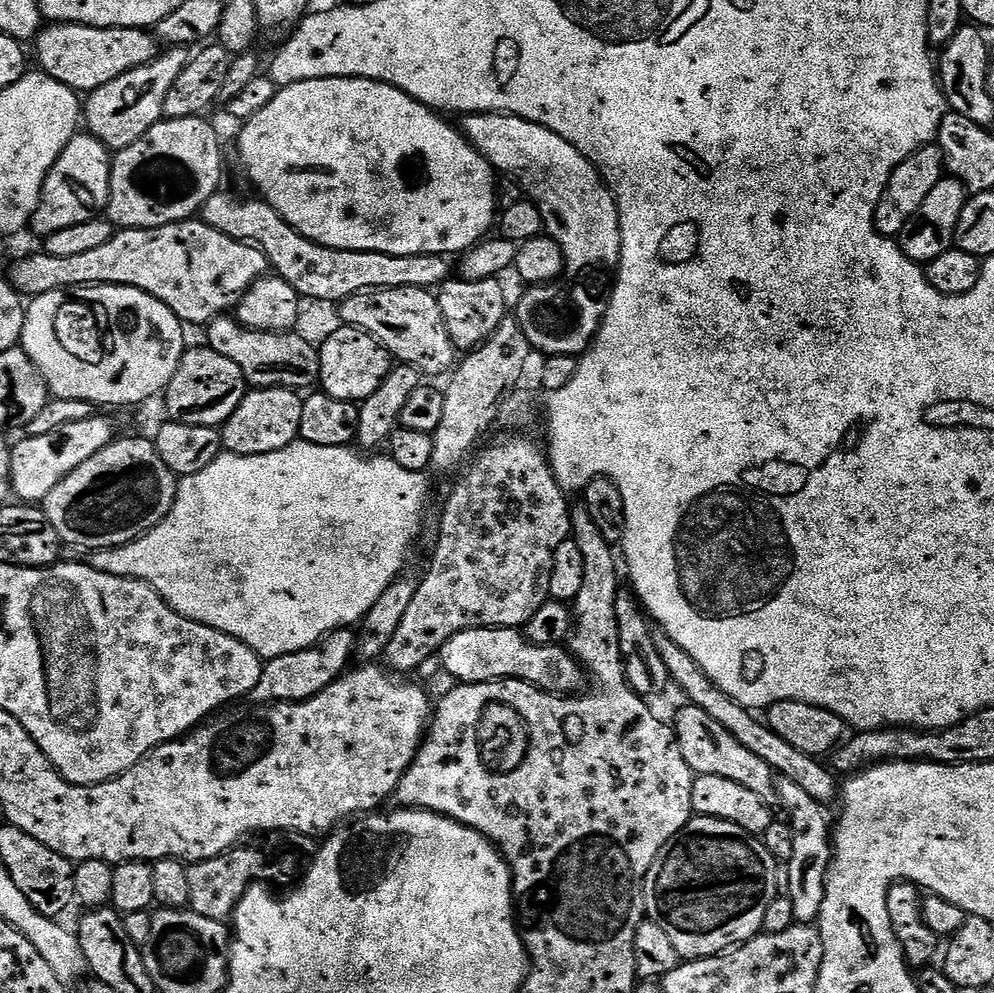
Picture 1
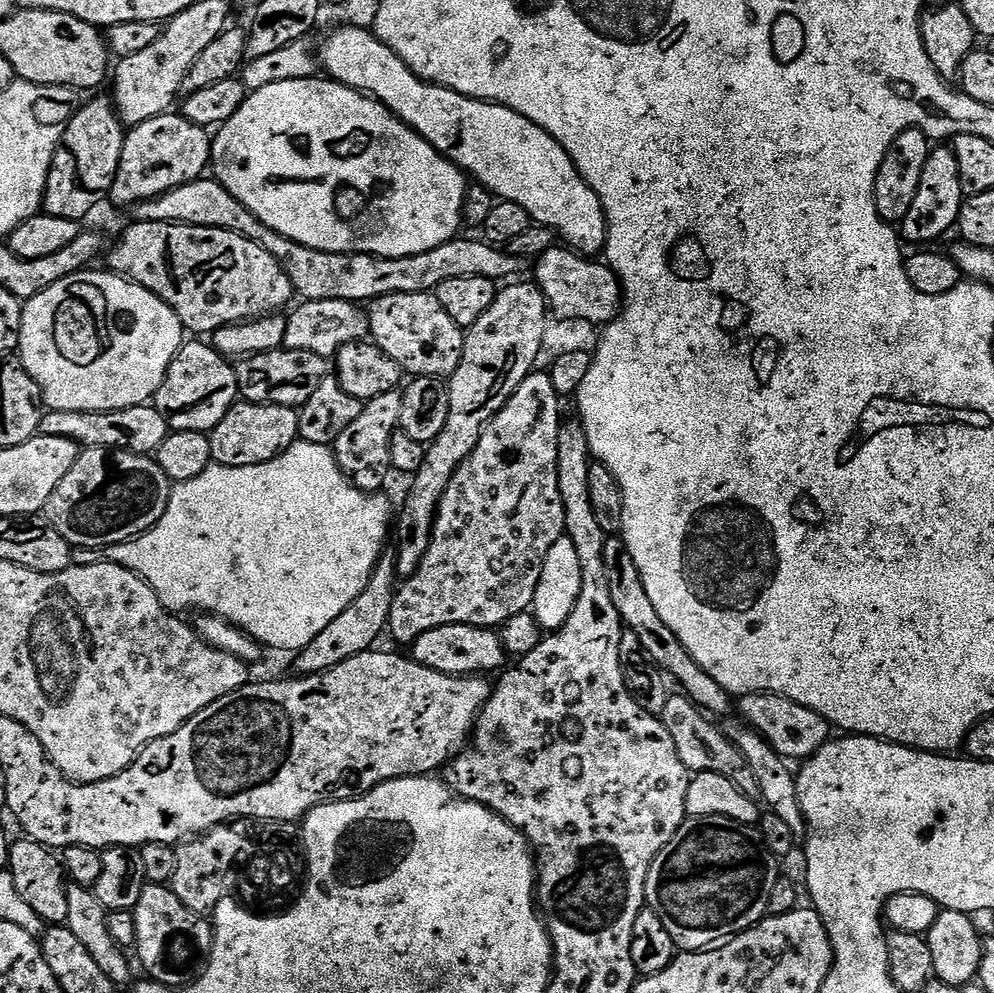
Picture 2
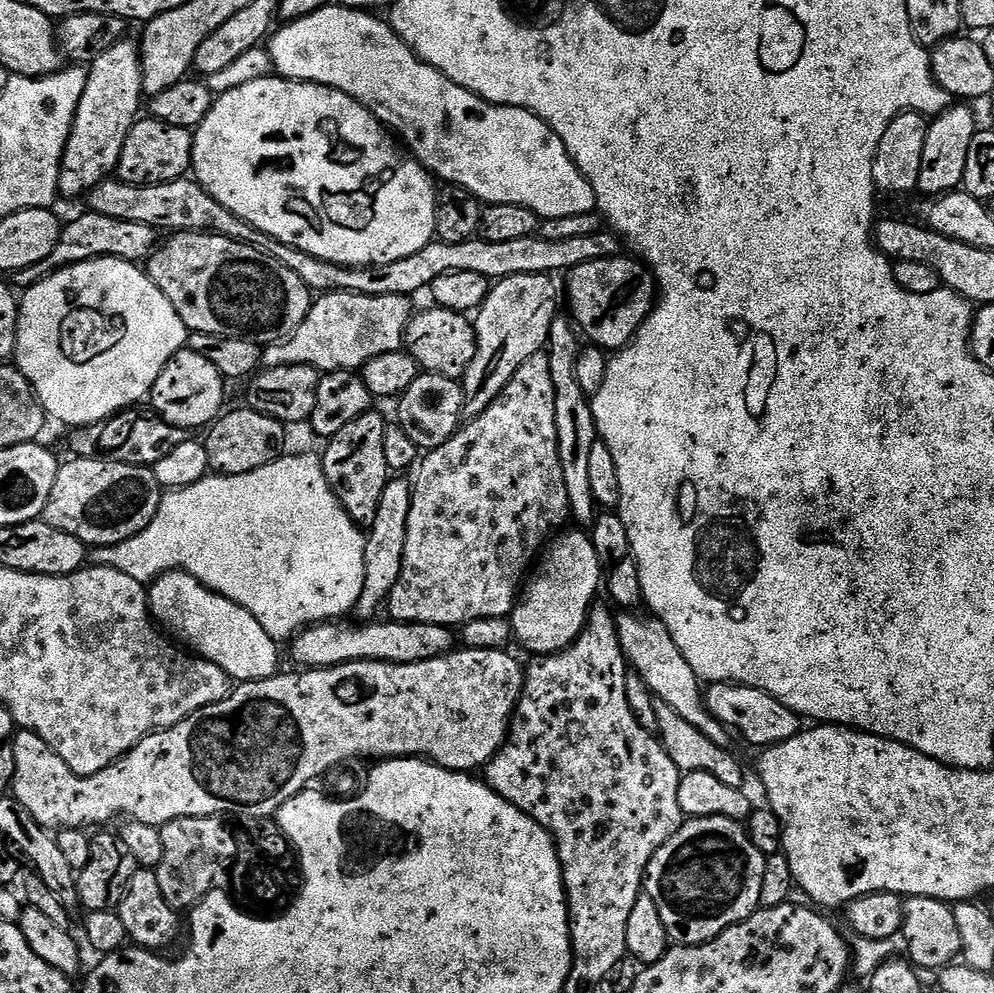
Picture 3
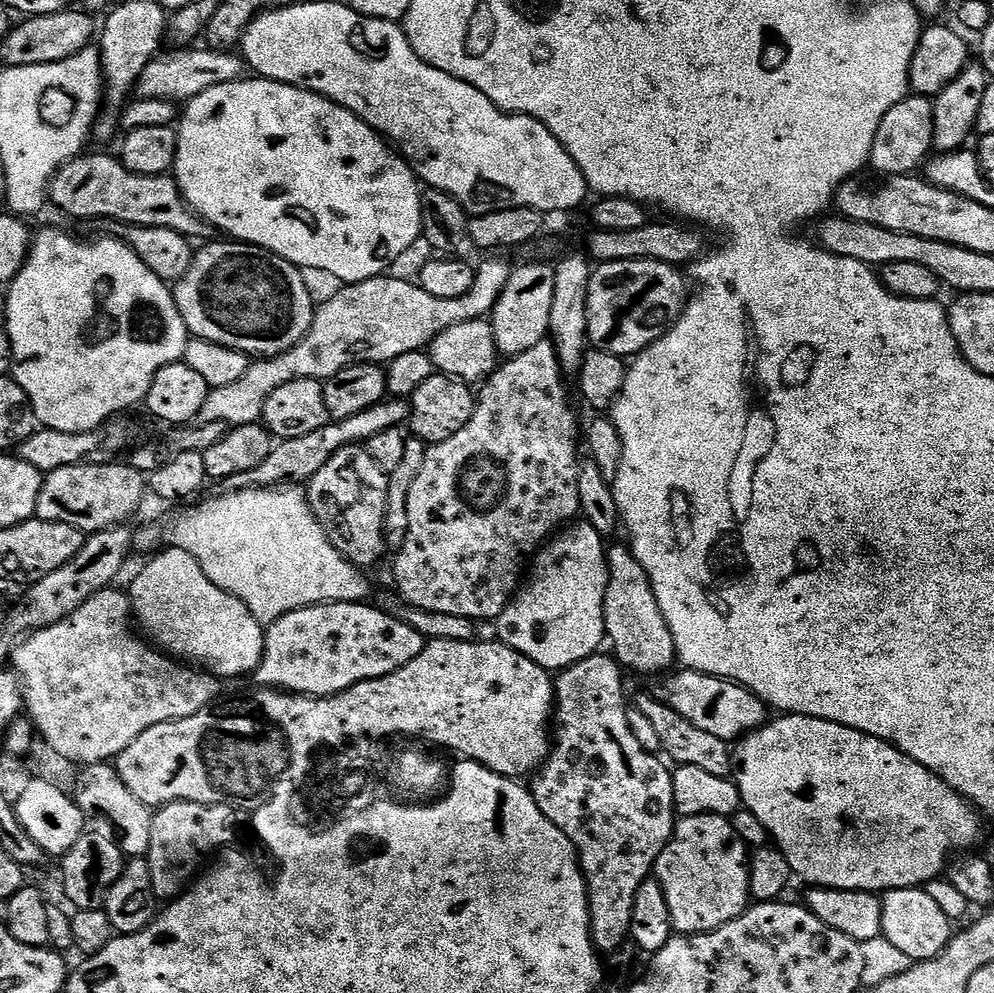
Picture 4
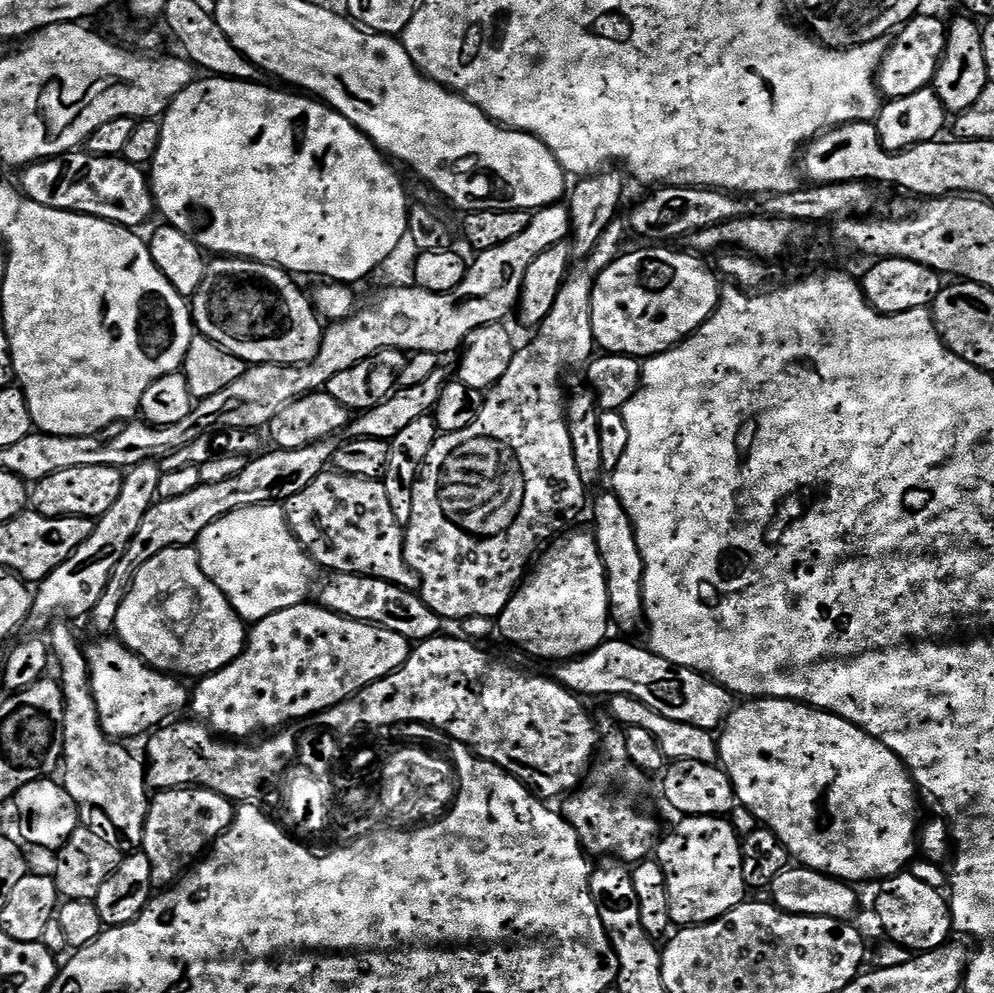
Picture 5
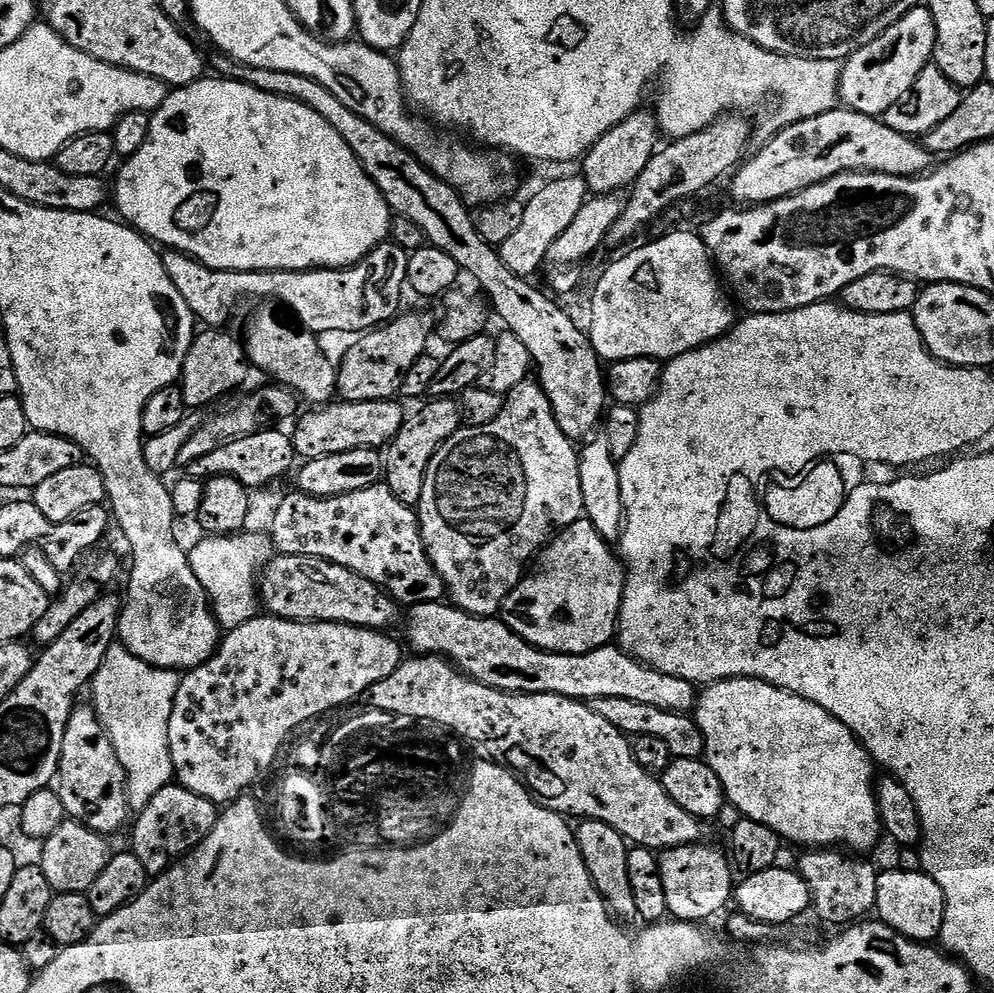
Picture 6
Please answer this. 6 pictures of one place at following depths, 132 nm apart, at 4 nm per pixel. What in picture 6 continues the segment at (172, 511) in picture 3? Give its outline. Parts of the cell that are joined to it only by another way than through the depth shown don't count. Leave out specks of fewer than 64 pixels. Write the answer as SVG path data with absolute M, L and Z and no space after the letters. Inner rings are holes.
M252 531L237 532L235 536L205 535L188 552L190 566L198 582L202 582L216 621L224 630L242 626L258 614L258 577L270 559L270 540L265 533L263 536Z

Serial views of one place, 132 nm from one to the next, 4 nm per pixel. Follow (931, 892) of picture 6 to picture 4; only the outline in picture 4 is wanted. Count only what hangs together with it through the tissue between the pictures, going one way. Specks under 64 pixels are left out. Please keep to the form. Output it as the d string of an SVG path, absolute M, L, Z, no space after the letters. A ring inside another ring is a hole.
M923 887L890 888L883 893L880 901L882 906L882 935L898 946L903 954L912 961L929 960L942 954L952 941L954 921L946 916L945 911L934 902Z

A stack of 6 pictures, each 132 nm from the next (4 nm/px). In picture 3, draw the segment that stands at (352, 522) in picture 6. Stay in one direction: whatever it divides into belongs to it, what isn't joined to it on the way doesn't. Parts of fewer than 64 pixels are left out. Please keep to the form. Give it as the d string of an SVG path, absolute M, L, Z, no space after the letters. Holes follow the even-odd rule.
M367 412L354 418L350 426L342 426L342 430L338 430L338 434L327 441L328 449L322 452L328 485L357 526L367 526L374 522L374 514L378 514L378 498L382 498L382 490L386 490L390 479L386 454L382 450L386 421L378 412Z

